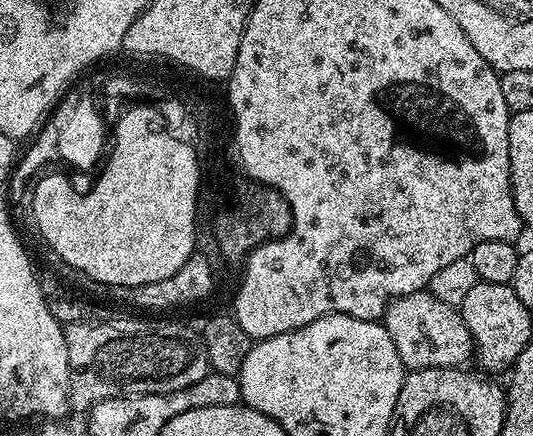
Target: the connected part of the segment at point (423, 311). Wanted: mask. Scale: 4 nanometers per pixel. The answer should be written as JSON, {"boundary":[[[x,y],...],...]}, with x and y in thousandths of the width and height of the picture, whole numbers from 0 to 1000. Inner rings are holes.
{"boundary":[[[807,665],[777,667],[737,686],[726,697],[715,734],[724,750],[758,844],[788,842],[859,842],[887,814],[887,780],[872,745],[867,720],[856,706],[820,690]]]}

